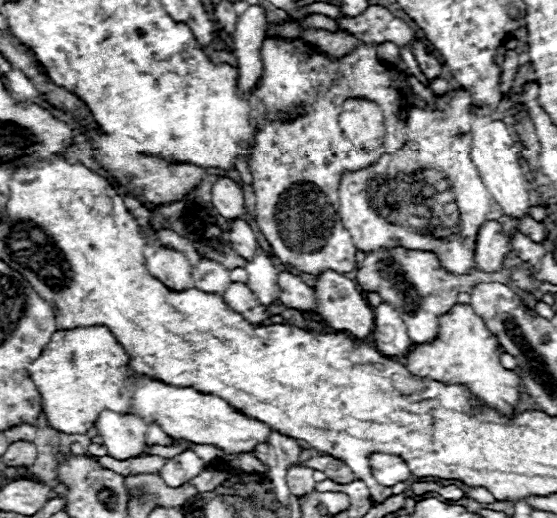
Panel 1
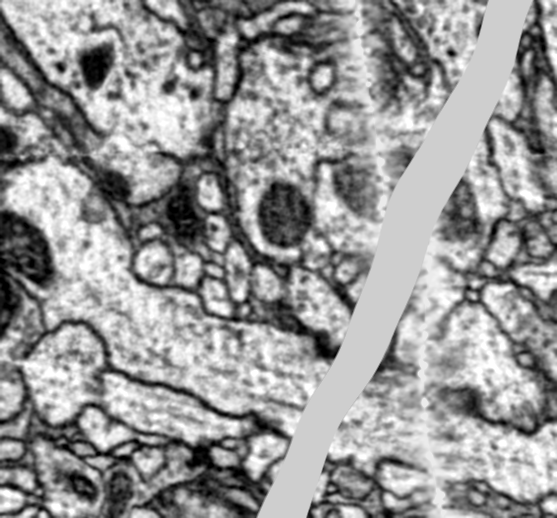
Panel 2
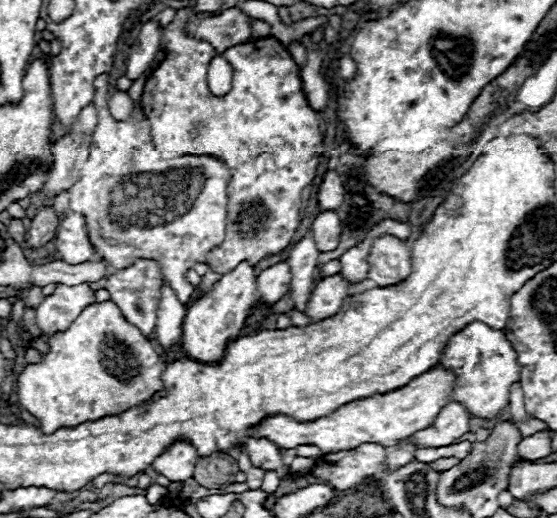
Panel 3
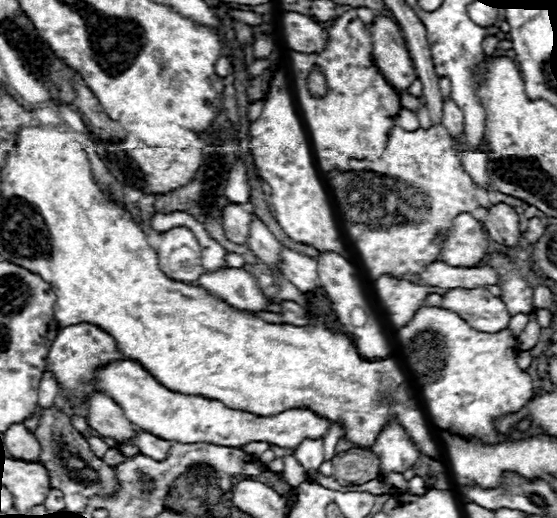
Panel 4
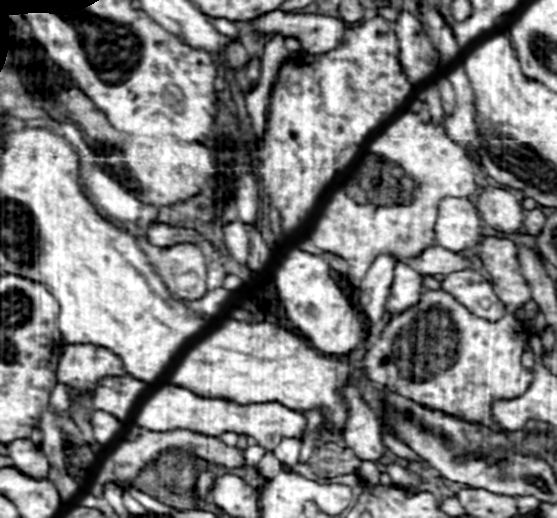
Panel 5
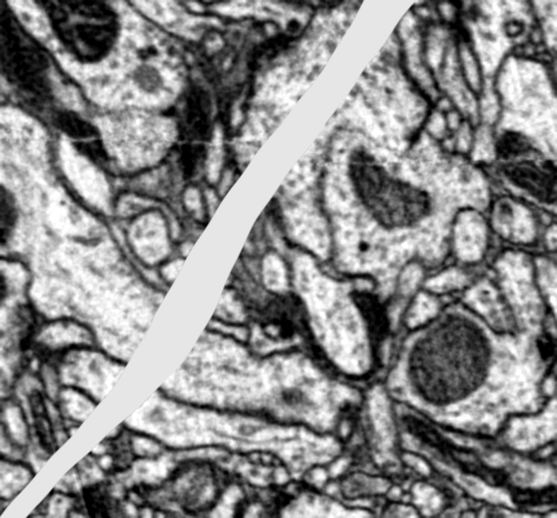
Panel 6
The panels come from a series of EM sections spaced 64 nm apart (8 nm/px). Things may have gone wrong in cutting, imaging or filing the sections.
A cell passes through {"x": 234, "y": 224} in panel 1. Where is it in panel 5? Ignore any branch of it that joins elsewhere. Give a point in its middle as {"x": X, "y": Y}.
{"x": 237, "y": 241}

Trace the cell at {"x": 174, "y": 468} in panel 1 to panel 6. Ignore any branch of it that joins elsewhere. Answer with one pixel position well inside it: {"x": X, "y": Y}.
{"x": 143, "y": 446}

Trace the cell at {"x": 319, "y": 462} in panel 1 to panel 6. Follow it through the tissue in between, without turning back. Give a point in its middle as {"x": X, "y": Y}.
{"x": 355, "y": 485}

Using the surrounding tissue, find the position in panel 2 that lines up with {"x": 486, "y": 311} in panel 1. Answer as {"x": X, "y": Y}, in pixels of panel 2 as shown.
{"x": 497, "y": 310}

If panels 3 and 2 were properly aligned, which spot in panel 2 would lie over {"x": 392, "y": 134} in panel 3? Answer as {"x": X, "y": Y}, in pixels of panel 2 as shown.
{"x": 152, "y": 135}

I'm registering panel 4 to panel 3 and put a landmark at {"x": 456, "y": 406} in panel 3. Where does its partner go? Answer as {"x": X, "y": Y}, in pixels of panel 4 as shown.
{"x": 108, "y": 404}

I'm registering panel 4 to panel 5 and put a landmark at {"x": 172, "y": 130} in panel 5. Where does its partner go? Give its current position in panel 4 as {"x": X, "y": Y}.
{"x": 170, "y": 114}

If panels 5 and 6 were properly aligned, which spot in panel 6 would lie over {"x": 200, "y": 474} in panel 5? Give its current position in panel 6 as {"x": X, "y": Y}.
{"x": 223, "y": 494}

